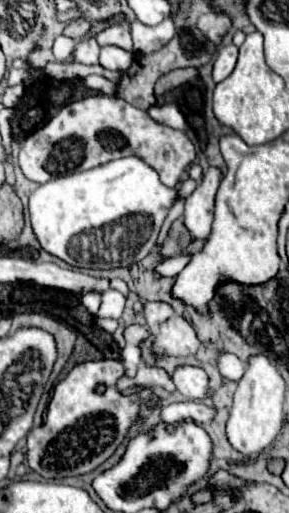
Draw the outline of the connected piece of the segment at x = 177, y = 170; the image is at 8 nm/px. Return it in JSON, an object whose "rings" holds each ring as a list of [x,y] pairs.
{"rings":[[[98,94],[62,106],[46,126],[30,134],[20,148],[20,168],[28,180],[44,184],[52,178],[90,170],[124,156],[142,158],[160,174],[166,186],[174,188],[184,170],[194,162],[196,152],[184,132],[154,122],[144,110],[134,108],[118,96]]]}

